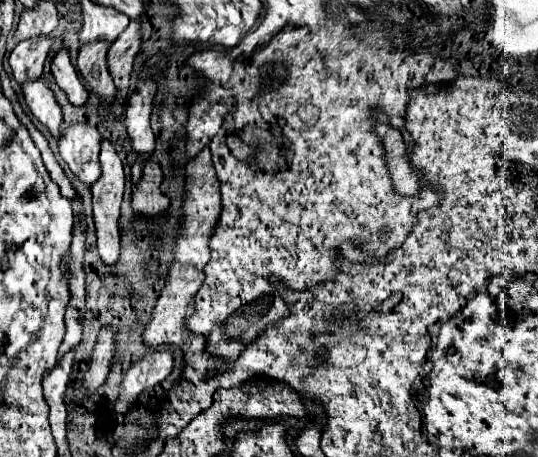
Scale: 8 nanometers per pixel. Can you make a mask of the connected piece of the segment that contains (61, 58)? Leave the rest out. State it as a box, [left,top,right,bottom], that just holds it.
[51,46,87,106]

